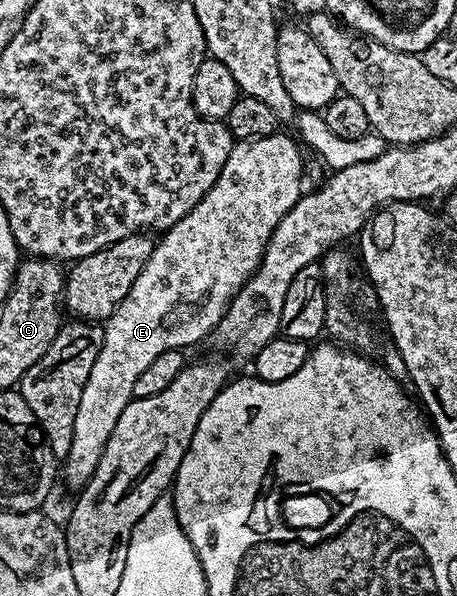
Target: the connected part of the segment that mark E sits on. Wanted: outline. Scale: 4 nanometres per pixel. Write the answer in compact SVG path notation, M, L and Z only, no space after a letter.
M278 131L269 137L255 137L252 141L236 141L226 159L226 163L222 167L222 171L218 175L218 179L214 183L214 187L210 187L210 191L206 191L206 195L202 200L182 219L178 219L178 223L174 223L174 227L166 230L161 236L164 237L161 241L157 240L153 244L150 259L146 259L142 271L138 271L138 279L134 279L134 287L130 287L126 299L122 299L122 303L108 316L104 325L102 351L98 351L98 359L94 359L94 367L90 367L90 379L86 379L86 387L82 390L82 399L78 403L78 416L74 419L74 443L70 443L70 455L62 458L62 481L65 481L73 491L83 489L84 484L94 475L94 471L98 467L98 459L102 459L102 451L106 451L110 431L114 431L114 423L118 423L118 415L122 415L122 411L126 411L126 407L132 401L134 383L138 380L138 375L142 375L142 371L146 371L146 367L150 367L150 363L154 363L154 359L158 359L158 355L162 355L167 349L187 350L188 345L198 344L207 333L209 336L215 330L216 324L224 318L224 313L228 310L228 304L231 303L237 291L252 278L252 272L260 266L266 247L270 243L270 235L274 235L274 229L278 227L278 223L290 211L290 207L294 207L297 199L302 196L300 172L303 171L304 165L300 162L301 146L295 140L293 141L284 134L284 131Z

